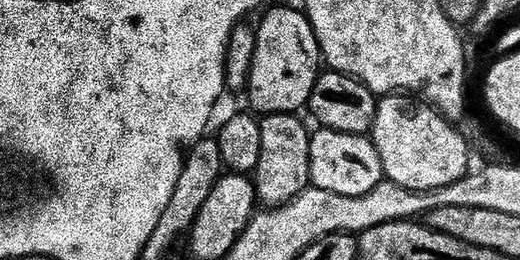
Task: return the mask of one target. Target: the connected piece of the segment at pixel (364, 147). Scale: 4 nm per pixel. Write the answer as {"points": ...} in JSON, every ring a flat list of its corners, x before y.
{"points":[[323,127,312,133,310,143,310,175,311,184,322,191,330,191,334,195,366,195,366,191,374,191,380,182,385,180,382,159,374,147,371,136,358,133,340,133]]}

